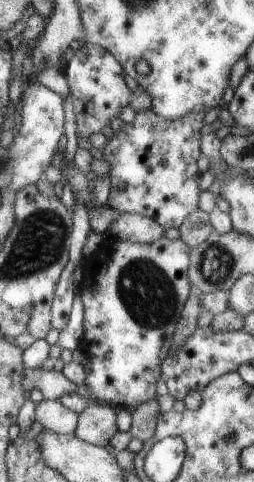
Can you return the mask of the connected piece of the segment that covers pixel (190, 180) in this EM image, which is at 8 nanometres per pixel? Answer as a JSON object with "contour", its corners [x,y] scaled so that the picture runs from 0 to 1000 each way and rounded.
{"contour":[[[594,228],[539,232],[508,257],[484,257],[469,274],[421,290],[406,303],[406,330],[429,340],[425,415],[421,425],[465,442],[528,442],[587,452],[626,465],[638,475],[701,475],[736,444],[776,436],[776,340],[768,332],[791,324],[791,276],[799,257],[799,232],[748,232],[720,237],[689,249],[626,245]]]}

